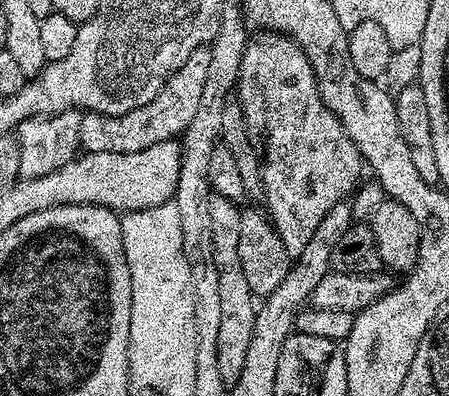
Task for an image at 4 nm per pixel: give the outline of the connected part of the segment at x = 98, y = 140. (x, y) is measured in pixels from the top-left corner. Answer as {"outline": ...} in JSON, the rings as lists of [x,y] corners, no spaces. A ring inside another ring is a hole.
{"outline":[[[204,47],[193,51],[189,59],[174,75],[157,91],[157,95],[145,107],[137,107],[133,111],[125,111],[125,115],[105,115],[104,113],[83,113],[79,144],[88,153],[128,153],[129,151],[145,151],[145,147],[153,147],[153,143],[165,143],[182,138],[183,133],[193,123],[193,115],[197,115],[197,106],[201,103],[201,94],[205,87],[205,78],[209,68],[210,48]]]}

